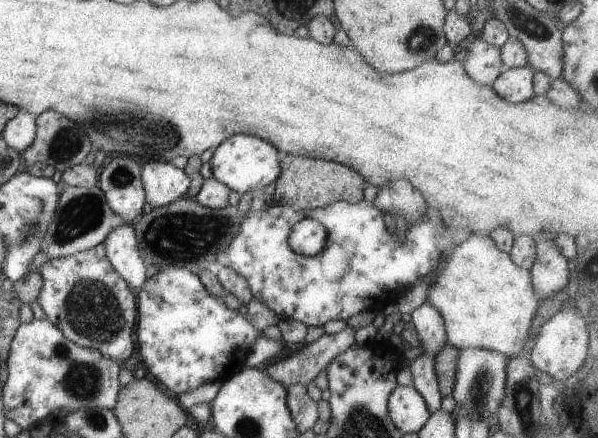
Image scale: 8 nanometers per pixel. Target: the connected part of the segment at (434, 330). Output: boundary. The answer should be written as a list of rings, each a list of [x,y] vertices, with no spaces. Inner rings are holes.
[[[428,301],[418,305],[411,313],[411,322],[418,334],[422,354],[432,355],[433,358],[438,355],[438,351],[448,345],[445,335],[445,325],[433,305]]]

